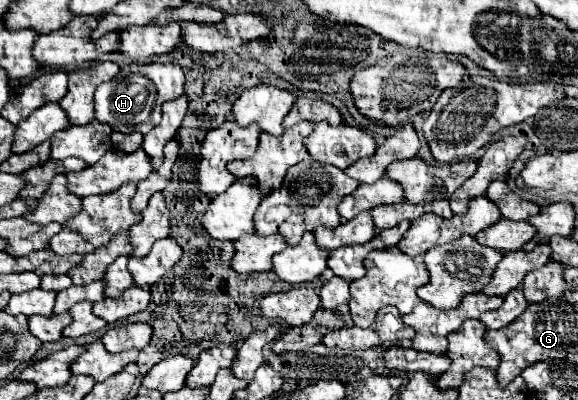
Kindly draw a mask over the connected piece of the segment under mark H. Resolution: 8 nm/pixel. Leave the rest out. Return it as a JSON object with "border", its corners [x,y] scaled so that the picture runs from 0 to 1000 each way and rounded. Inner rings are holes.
{"border":[[[221,160],[190,205],[166,220],[166,300],[183,305],[201,330],[256,335],[280,295],[280,260],[318,235],[318,175],[311,160]]]}

